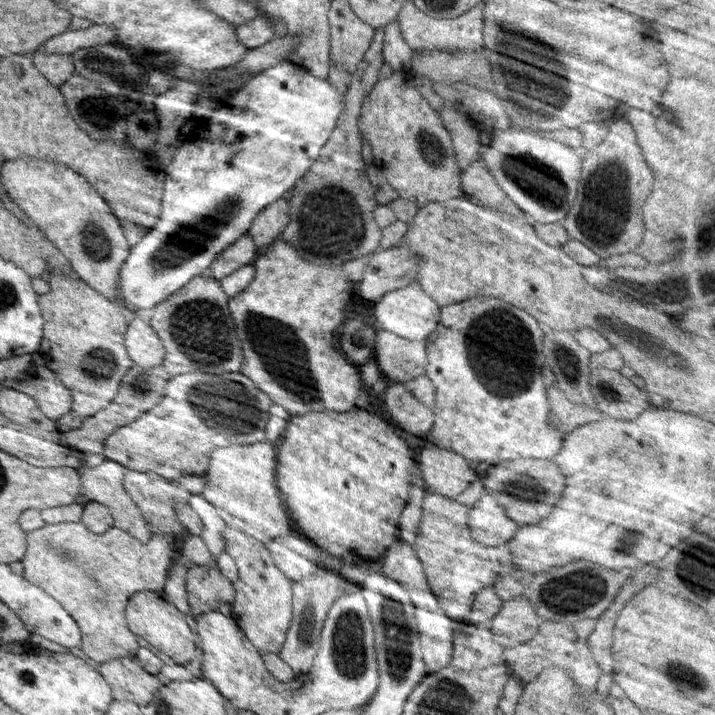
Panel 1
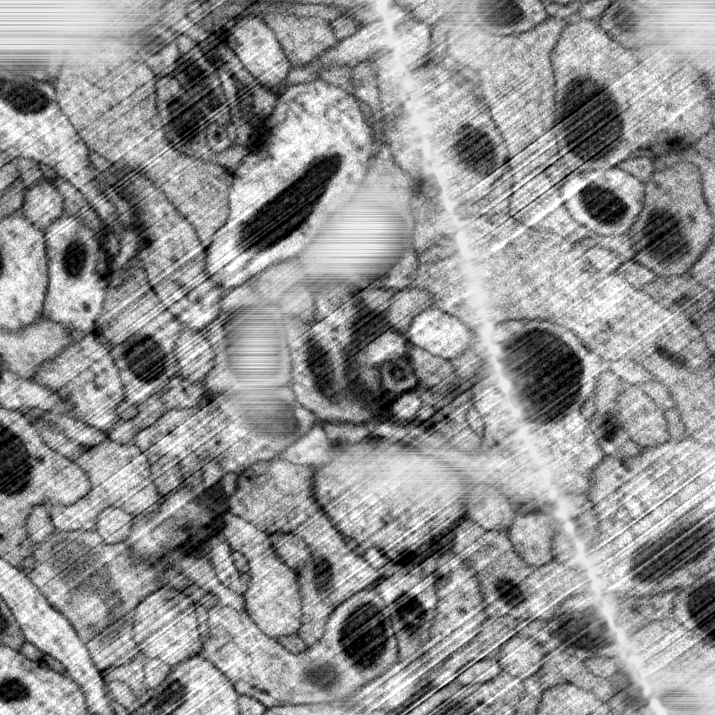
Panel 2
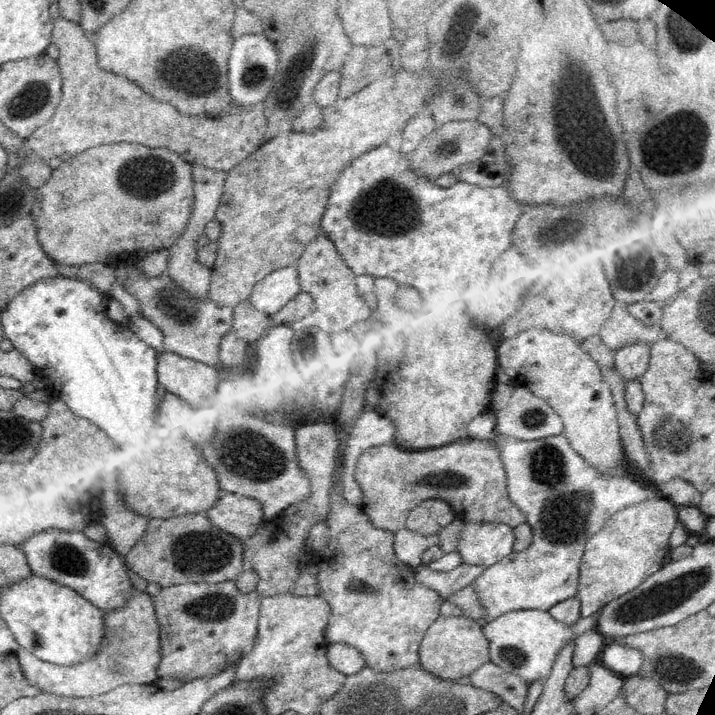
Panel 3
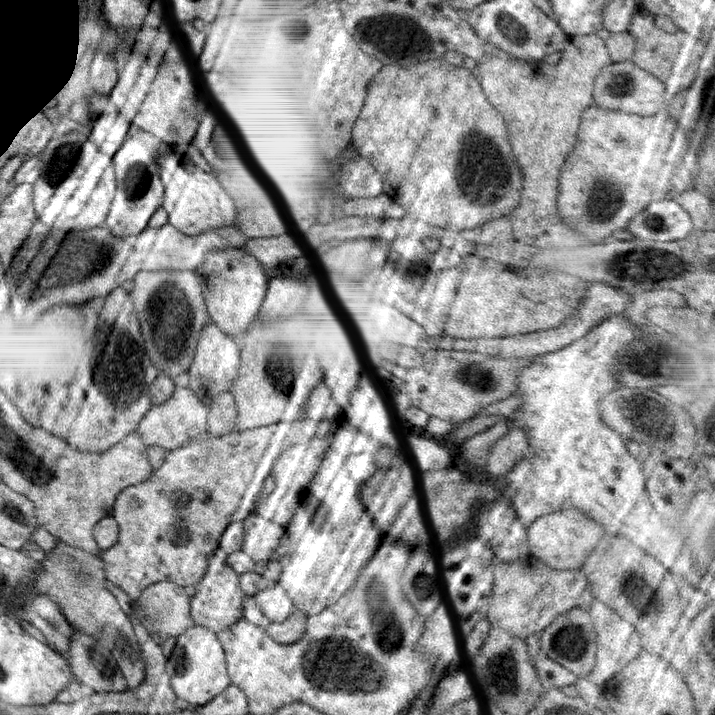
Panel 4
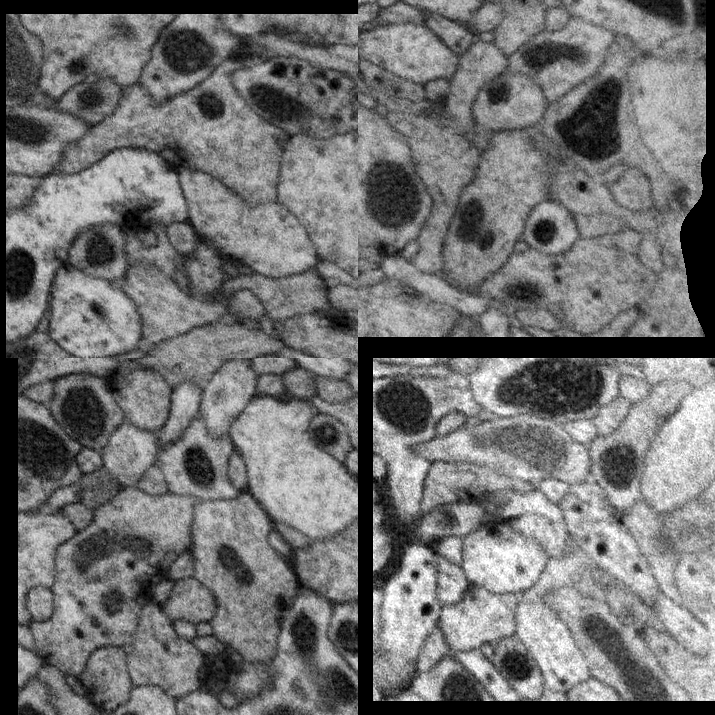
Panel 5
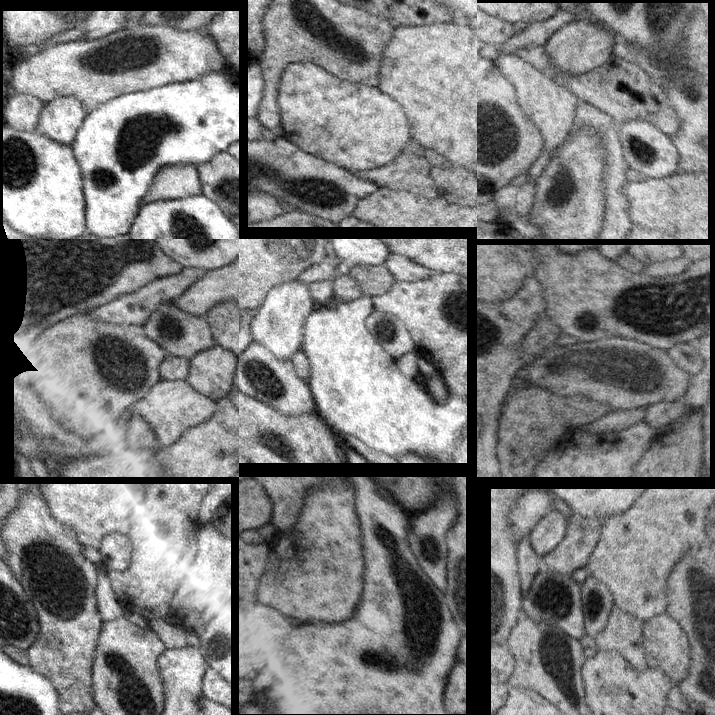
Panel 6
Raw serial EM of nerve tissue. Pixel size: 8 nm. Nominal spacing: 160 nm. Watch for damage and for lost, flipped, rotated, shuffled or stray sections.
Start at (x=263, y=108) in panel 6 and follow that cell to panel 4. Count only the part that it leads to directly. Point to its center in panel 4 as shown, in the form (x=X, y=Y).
(x=321, y=76)

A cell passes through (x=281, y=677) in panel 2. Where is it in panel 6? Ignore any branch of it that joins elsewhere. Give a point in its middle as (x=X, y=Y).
(x=350, y=678)

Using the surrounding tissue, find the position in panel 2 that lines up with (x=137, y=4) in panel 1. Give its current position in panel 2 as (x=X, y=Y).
(x=229, y=3)

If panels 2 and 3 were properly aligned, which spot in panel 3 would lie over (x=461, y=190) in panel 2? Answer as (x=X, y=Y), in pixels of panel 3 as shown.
(x=189, y=198)

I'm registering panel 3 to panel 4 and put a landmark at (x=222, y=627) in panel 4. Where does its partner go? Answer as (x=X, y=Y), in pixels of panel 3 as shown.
(x=485, y=599)

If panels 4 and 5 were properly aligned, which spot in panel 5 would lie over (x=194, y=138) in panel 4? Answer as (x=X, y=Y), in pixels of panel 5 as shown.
(x=71, y=237)

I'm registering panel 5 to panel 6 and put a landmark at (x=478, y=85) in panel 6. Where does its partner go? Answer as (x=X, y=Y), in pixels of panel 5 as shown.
(x=377, y=143)

